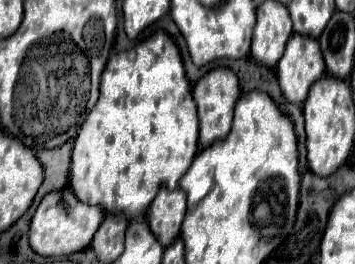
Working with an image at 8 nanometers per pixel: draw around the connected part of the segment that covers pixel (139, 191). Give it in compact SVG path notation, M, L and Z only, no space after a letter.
M157 31L139 41L133 49L115 53L107 61L101 75L99 101L87 115L87 121L79 127L73 145L69 185L83 203L101 205L109 213L121 211L133 219L147 211L161 183L167 183L169 189L179 187L179 179L197 153L197 137L197 105L191 95L191 83L185 75L181 53L171 35Z

